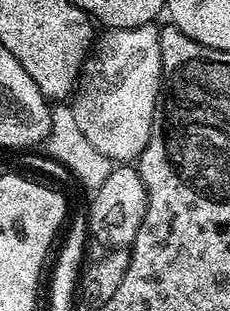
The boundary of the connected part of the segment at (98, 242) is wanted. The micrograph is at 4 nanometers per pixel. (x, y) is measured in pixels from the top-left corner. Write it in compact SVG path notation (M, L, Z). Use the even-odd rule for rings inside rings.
M131 164L116 165L103 186L97 188L92 196L94 198L87 218L89 222L88 251L92 255L100 256L113 250L130 247L135 242L148 204L147 189L140 178L138 169Z

